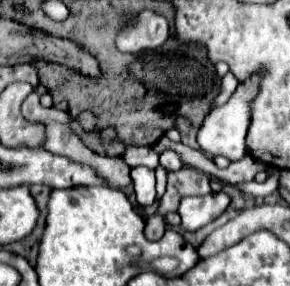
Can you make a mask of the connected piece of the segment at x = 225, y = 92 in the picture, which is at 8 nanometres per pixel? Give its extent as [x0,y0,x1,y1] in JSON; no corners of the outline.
[212,71,238,109]

